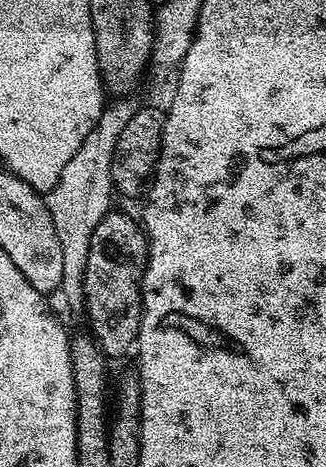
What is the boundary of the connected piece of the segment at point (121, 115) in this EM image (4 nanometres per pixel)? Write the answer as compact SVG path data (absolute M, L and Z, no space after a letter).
M116 100L102 110L94 130L86 134L82 146L78 146L74 158L66 162L58 182L44 196L46 206L50 210L50 218L54 222L54 230L58 234L58 242L62 246L62 282L53 292L47 293L48 309L53 316L65 326L81 323L85 315L84 275L86 274L87 255L90 252L91 235L102 218L113 211L112 196L112 163L114 162L114 146L118 142L118 134L126 127L126 122L134 118L137 105L123 104Z

